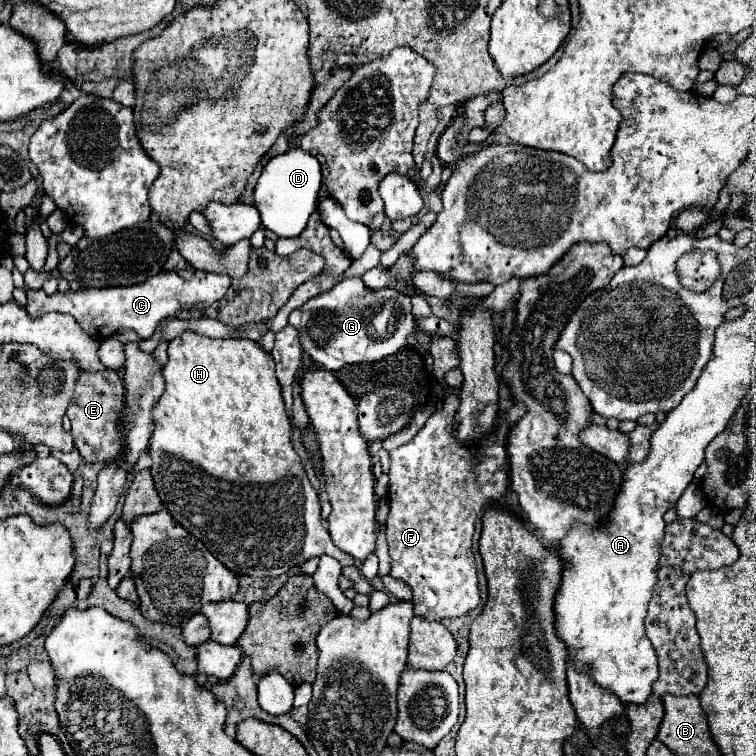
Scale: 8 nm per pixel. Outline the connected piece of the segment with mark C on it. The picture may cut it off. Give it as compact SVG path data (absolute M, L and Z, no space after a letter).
M173 271L169 273L157 273L155 277L149 277L141 285L129 285L129 287L105 287L105 289L79 289L79 291L67 291L67 293L53 293L47 295L43 289L39 291L27 291L27 305L25 311L37 319L51 311L69 313L77 319L81 329L91 335L93 339L107 337L115 333L117 329L135 329L143 339L149 339L155 333L155 327L161 319L173 317L179 309L191 309L197 305L197 309L205 309L211 303L219 301L231 285L229 275L209 273L209 271L195 271L195 275L185 281Z

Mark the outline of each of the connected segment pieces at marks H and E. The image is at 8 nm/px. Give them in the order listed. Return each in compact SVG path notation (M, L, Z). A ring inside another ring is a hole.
M193 331L183 333L181 337L173 339L169 343L169 361L163 367L163 377L165 377L165 393L161 395L159 403L155 405L155 431L151 437L151 445L149 445L149 455L153 457L153 481L155 481L155 489L159 491L159 497L165 505L165 509L173 515L173 519L177 523L181 523L191 535L195 535L227 569L231 569L235 575L249 575L249 577L279 577L283 573L287 573L291 567L303 565L305 561L309 561L311 557L319 557L319 555L331 555L335 557L343 567L345 565L353 565L351 555L339 551L333 547L329 531L323 525L323 517L321 517L321 503L319 503L319 495L313 489L313 485L309 483L303 463L299 459L299 455L295 453L293 445L291 445L291 421L287 417L285 411L285 403L281 397L281 385L275 377L275 361L269 353L265 353L261 349L259 343L249 341L249 339L211 339Z
M115 371L81 373L75 393L67 407L67 417L73 423L73 439L81 457L87 463L109 463L119 455L119 411L123 409L123 381Z

